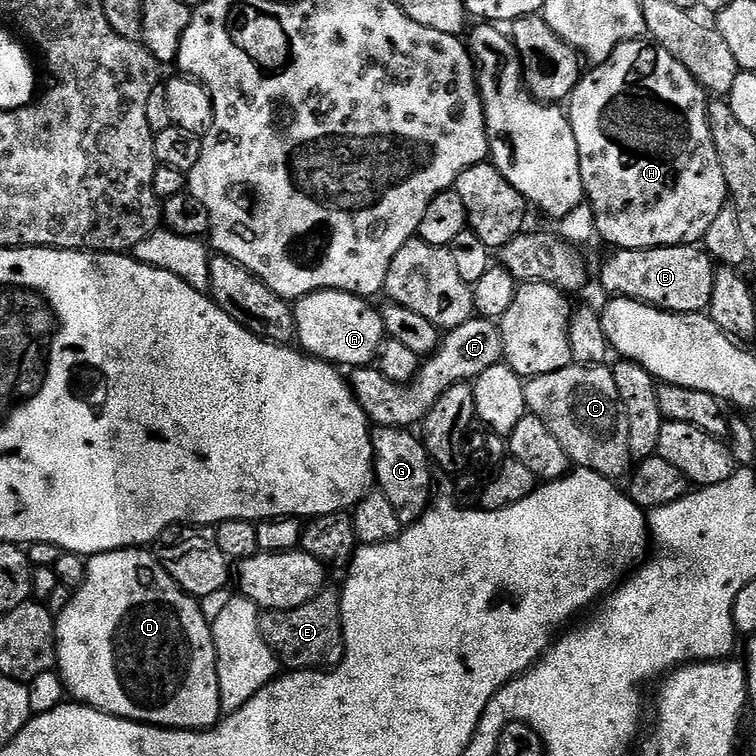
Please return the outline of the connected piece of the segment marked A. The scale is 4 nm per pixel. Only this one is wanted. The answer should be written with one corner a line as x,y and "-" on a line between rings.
325,290
303,296
294,304
299,347
307,355
337,366
348,364
349,369
354,369
371,365
379,357
380,346
386,339
380,308
372,304
375,303
352,292

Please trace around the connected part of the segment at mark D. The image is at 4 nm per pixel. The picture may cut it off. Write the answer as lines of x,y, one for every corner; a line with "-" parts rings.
119,548
116,552
103,552
97,556
91,557
87,561
88,569
84,575
84,585
75,589
71,593
72,601
65,606
61,612
55,617
56,622
56,668
58,669
58,675
64,682
64,686
67,695
71,697
73,701
81,704
86,704
90,708
97,708
99,712
105,712
111,716
117,716
123,720
134,720
137,724
151,724
158,728
175,728
177,730
187,730
189,732
198,732
205,728
213,728
215,724
219,724
222,719
222,713
220,710
220,691
218,690
218,666
216,665
216,647
214,646
214,638
212,637
212,626
209,617
204,617
204,612
199,608
197,597
188,595
187,592
181,590
176,585
174,578
170,578
170,574
165,568
160,565
160,561
156,559
155,555
151,551
141,550
140,548

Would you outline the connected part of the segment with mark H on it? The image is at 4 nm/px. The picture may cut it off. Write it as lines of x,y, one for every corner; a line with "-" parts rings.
639,39
619,44
614,50
614,54
610,58
606,58
606,62
595,65
591,70
588,70
592,72
585,71
581,75
578,86
570,97
566,115
569,122
572,123
574,138
578,142
578,158
582,170
584,194
594,214
596,236
599,239
604,239
608,244
613,244
611,246
613,249
638,251
644,248
674,247
679,244
699,245
704,239
706,230
710,230
714,218
718,218
718,214
730,200
726,178
722,174
722,166
718,162
718,150
714,150
714,138
710,134
709,101
706,99
704,89
688,73
686,66
682,66
682,62
678,62
678,58
674,58
667,50
659,46
644,48
644,43
643,39

